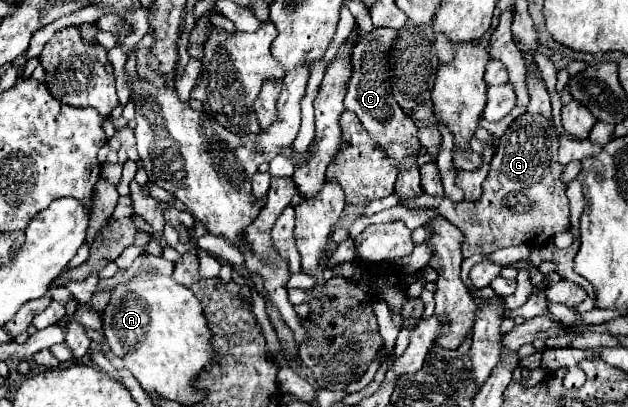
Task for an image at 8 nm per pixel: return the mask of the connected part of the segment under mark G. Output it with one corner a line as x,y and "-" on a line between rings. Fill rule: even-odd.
540,115
518,117
500,137
496,153
490,161
490,171
484,193
478,201
452,203
450,199
438,199
420,193
414,199
406,199
404,207
438,207
444,219
456,225
464,233
462,255
472,257
474,253
490,253
500,247
528,245
542,247
556,233
570,229
570,209
566,197
566,185
560,181
562,165
558,163
558,139
554,127

